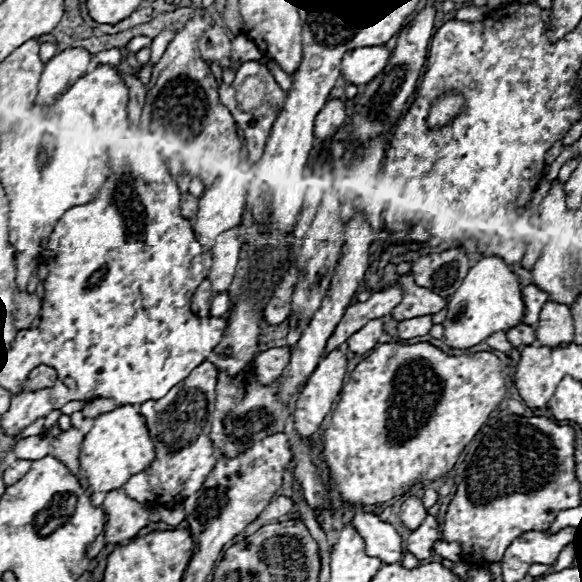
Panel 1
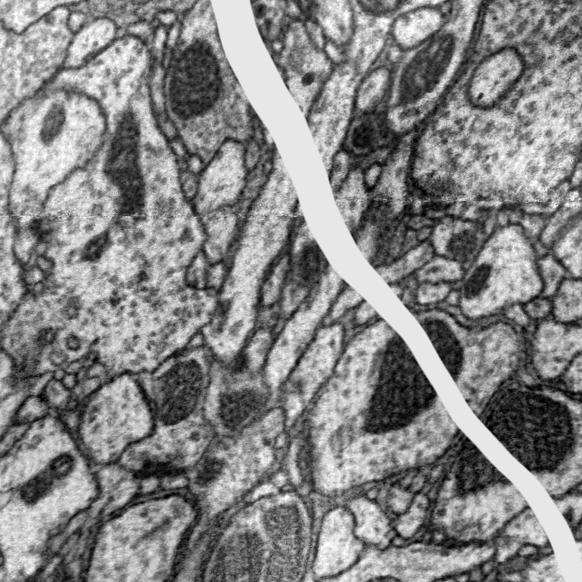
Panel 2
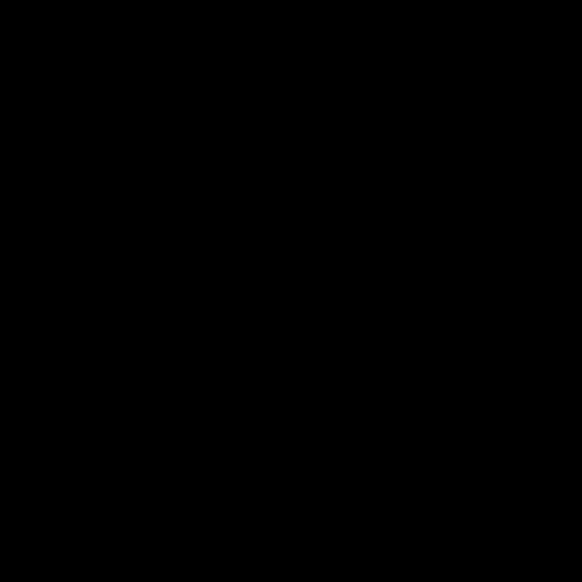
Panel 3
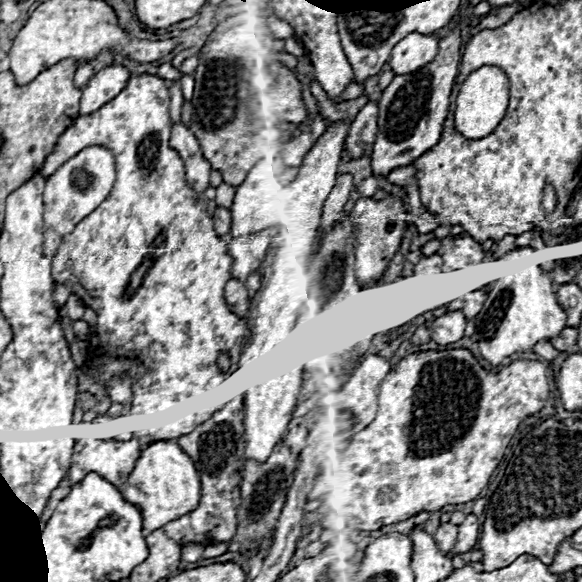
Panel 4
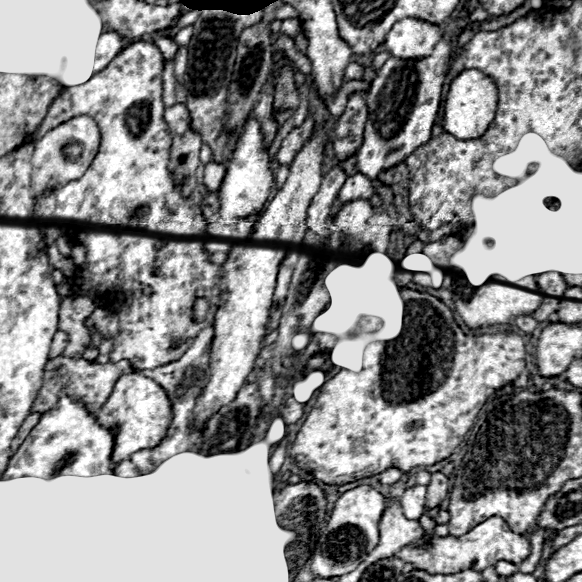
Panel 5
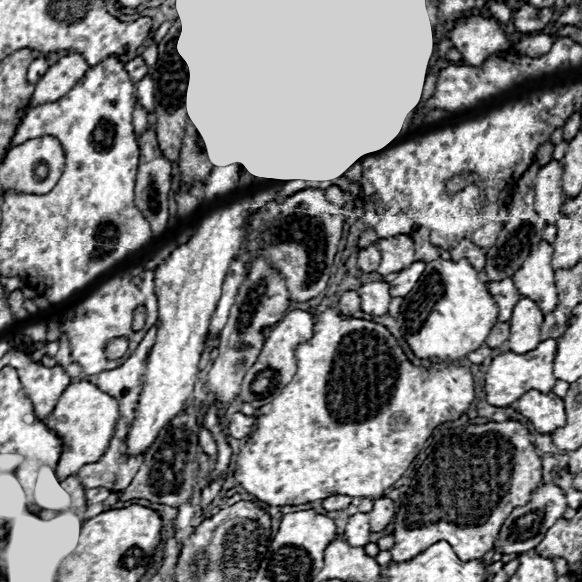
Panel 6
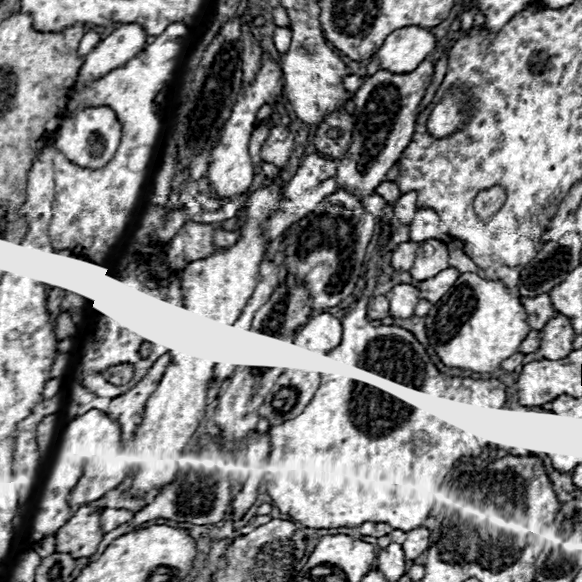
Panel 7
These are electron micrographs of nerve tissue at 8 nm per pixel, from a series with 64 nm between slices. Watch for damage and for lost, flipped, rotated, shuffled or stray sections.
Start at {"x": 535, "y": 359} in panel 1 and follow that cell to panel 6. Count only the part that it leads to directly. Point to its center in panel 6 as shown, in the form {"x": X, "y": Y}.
{"x": 511, "y": 375}

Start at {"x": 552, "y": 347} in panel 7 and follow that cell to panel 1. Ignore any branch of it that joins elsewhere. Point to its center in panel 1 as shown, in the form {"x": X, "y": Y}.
{"x": 556, "y": 328}

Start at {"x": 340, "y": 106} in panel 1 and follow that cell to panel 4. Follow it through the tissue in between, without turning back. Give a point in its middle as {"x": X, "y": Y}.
{"x": 360, "y": 139}

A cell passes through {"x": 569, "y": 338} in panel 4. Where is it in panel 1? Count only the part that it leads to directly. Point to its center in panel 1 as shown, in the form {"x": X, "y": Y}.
{"x": 522, "y": 336}

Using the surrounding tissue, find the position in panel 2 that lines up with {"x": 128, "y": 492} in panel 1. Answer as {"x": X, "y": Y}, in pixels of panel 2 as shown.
{"x": 122, "y": 459}

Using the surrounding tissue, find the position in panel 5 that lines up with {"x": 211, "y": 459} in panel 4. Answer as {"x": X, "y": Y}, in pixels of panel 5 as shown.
{"x": 181, "y": 391}

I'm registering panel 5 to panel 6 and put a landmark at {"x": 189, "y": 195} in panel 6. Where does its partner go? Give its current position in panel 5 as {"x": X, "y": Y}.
{"x": 219, "y": 166}

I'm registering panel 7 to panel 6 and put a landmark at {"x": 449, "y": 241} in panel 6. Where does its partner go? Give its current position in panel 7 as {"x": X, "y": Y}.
{"x": 482, "y": 253}

